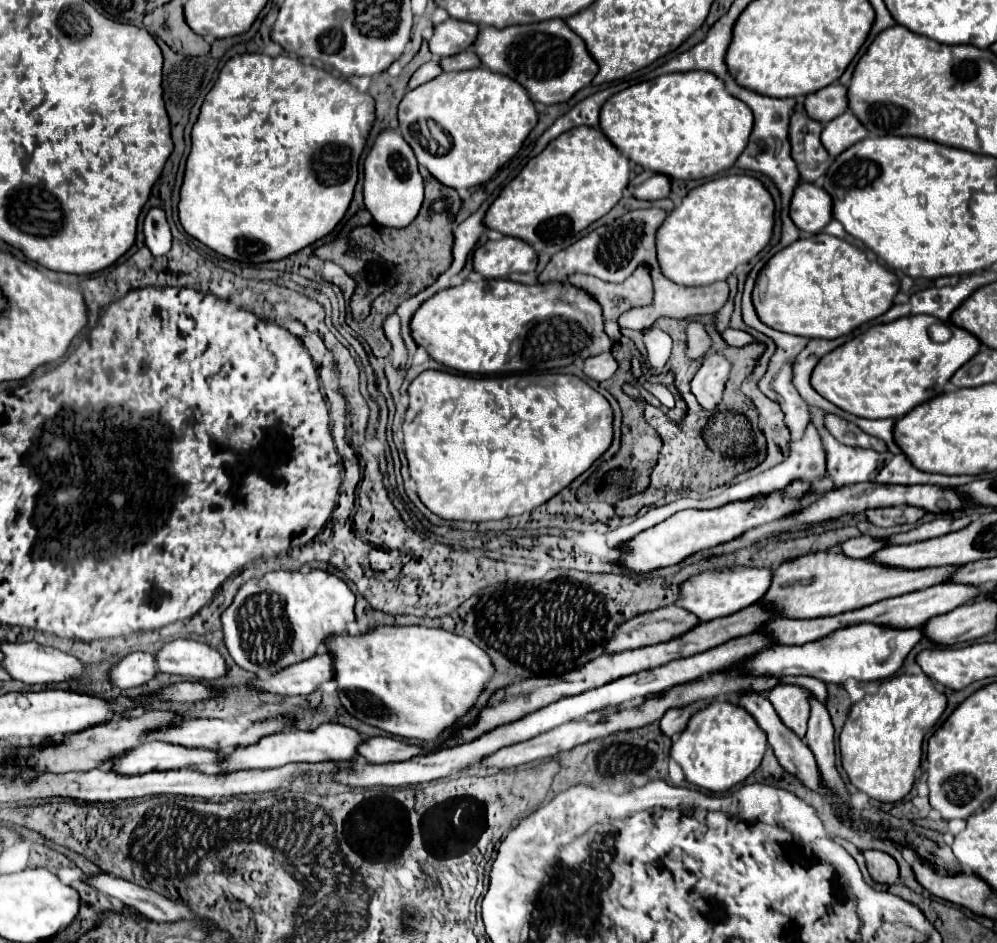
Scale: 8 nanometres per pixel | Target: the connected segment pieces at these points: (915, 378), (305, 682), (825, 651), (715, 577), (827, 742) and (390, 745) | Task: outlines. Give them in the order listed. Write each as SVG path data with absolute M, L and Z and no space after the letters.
M919 314L869 328L865 334L823 356L811 376L813 388L835 406L861 418L905 416L915 406L939 396L951 376L981 348L981 342L971 332L957 326L951 328L953 338L949 342L933 342L927 334L933 322L933 316Z
M317 654L311 660L293 664L269 680L253 680L251 684L259 690L277 694L311 694L323 682L333 680L333 658L331 654Z
M855 624L825 636L819 642L803 644L803 646L773 646L751 660L745 660L737 668L745 670L747 674L759 676L813 676L823 682L845 682L855 678L859 682L873 682L881 678L893 676L911 648L923 638L923 628L889 628L881 624Z
M743 566L743 568L725 568L725 570L717 570L717 572L703 572L691 580L687 580L681 586L679 606L687 608L695 616L699 616L701 622L731 616L731 614L747 608L747 604L755 604L765 596L765 592L771 586L773 570L775 570L775 566L769 566L769 568Z
M815 696L809 698L809 706L811 706L811 716L809 716L809 730L807 730L805 742L811 748L811 752L815 754L815 760L819 764L827 784L831 784L831 788L835 788L835 792L839 792L839 796L843 796L843 800L847 800L849 792L845 790L843 780L835 768L833 724L831 724L829 712Z
M373 736L357 746L357 754L373 764L391 762L391 760L409 760L411 756L417 756L417 752L423 750L419 746L411 746L389 736Z

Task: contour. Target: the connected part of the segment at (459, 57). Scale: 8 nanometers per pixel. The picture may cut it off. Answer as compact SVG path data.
M467 48L465 52L461 54L455 54L455 56L449 56L449 58L443 58L439 60L443 70L445 72L453 72L453 70L471 70L471 68L477 68L481 66L481 60L479 56L475 54L473 48Z

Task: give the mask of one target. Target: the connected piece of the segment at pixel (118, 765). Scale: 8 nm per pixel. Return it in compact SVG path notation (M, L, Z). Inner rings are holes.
M147 740L137 748L131 748L107 762L107 768L117 774L145 774L151 770L183 768L187 764L215 764L217 752L197 748L175 748L173 744L159 744Z

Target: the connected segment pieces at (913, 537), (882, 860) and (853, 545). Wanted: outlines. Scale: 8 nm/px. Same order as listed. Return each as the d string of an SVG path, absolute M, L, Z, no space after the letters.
M961 516L961 518L953 518L953 520L951 518L937 518L937 520L931 520L927 524L921 524L917 528L913 528L905 534L891 536L889 544L913 544L913 542L921 542L921 540L927 540L927 538L943 536L943 534L965 528L969 522L971 522L971 516Z
M867 850L863 852L863 856L867 862L867 870L875 882L895 884L899 880L899 866L889 854L879 850Z
M859 536L859 538L851 538L847 542L841 544L843 554L845 556L855 556L855 558L867 558L873 556L875 552L879 552L881 548L887 546L887 540L879 540L879 538L869 538L869 536Z

